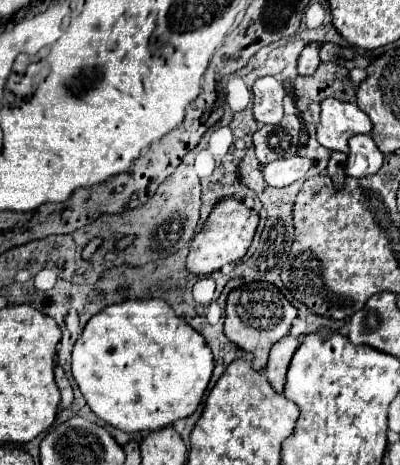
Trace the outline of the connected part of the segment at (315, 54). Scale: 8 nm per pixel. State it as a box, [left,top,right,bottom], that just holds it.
[297,43,319,75]

